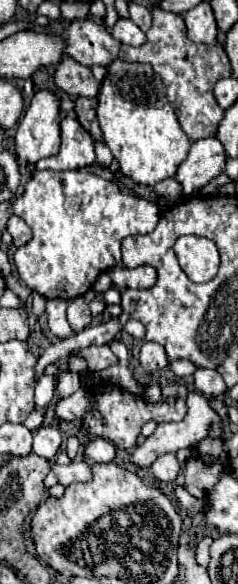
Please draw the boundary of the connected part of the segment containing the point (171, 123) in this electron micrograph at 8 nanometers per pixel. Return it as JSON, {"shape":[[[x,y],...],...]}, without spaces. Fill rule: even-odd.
{"shape":[[[116,59],[108,67],[108,75],[104,77],[100,95],[98,95],[98,121],[100,121],[104,139],[112,151],[114,159],[118,159],[118,163],[120,163],[120,171],[126,177],[130,177],[134,183],[154,185],[168,177],[174,177],[176,169],[182,165],[182,161],[186,159],[186,155],[190,151],[192,141],[180,127],[174,109],[166,101],[166,89],[162,85],[162,79],[150,69],[150,65],[128,63],[128,61]]]}

